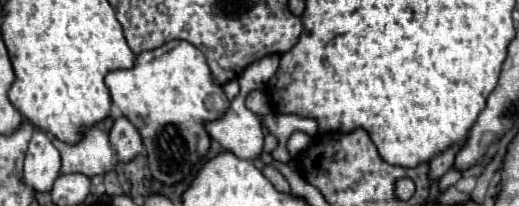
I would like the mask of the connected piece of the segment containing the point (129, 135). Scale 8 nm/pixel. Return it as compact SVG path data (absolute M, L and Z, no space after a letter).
M125 116L115 120L115 124L109 132L109 142L111 142L113 150L117 152L119 160L123 160L123 162L129 162L131 158L135 158L143 150L141 134Z

